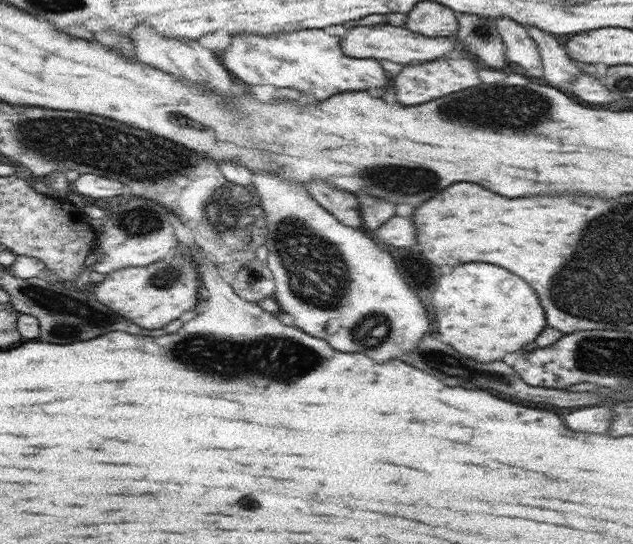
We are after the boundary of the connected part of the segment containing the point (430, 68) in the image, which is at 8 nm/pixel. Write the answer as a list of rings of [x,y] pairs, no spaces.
[[[473,57],[467,59],[439,59],[439,61],[427,61],[421,65],[407,65],[405,69],[395,77],[395,89],[397,99],[403,105],[417,105],[431,99],[437,99],[441,95],[449,95],[467,87],[475,87],[481,83],[478,71],[475,71]]]

